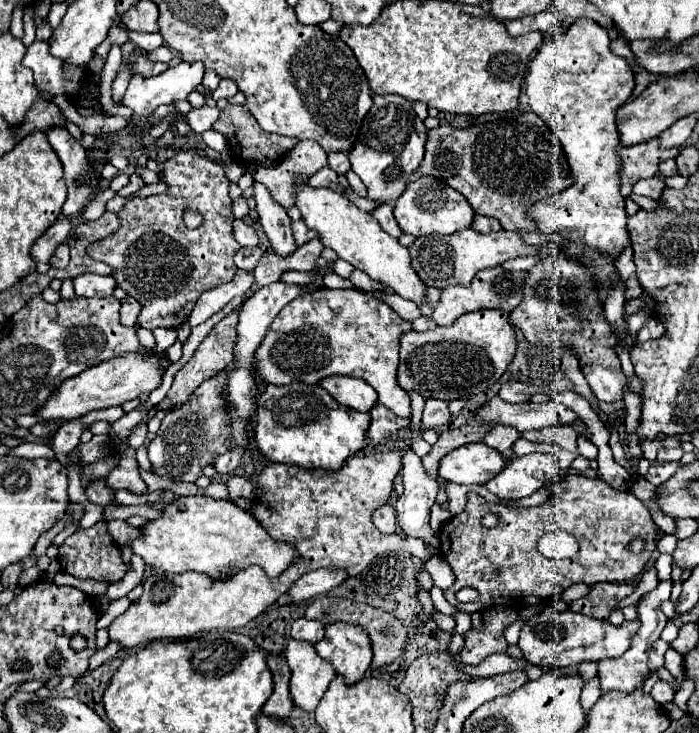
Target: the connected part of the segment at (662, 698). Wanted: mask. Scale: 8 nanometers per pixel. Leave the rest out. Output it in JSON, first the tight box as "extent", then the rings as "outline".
{"extent":[650,681,674,705],"outline":[[[658,681],[658,683],[652,687],[652,693],[650,693],[650,695],[652,695],[654,701],[660,703],[660,705],[664,705],[666,701],[672,701],[672,699],[674,699],[674,693],[672,693],[672,689],[670,689],[670,685],[668,685],[666,681]]]}

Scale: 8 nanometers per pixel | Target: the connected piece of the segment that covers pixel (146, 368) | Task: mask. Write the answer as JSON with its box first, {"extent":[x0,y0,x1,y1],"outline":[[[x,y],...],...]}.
{"extent":[36,347,166,421],"outline":[[[140,347],[134,353],[120,355],[110,361],[102,361],[100,365],[94,365],[92,369],[86,369],[84,373],[64,381],[64,385],[60,385],[60,389],[48,399],[48,403],[44,403],[44,407],[40,407],[40,413],[36,413],[36,415],[42,417],[44,421],[48,421],[48,419],[70,421],[88,411],[122,405],[124,401],[136,399],[142,393],[150,393],[162,383],[162,375],[164,375],[162,361],[164,359],[166,359],[166,353],[158,353],[156,349],[148,351],[148,349]]]}

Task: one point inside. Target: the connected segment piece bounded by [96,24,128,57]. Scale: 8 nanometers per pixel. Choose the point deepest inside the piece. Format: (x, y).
(118, 35)

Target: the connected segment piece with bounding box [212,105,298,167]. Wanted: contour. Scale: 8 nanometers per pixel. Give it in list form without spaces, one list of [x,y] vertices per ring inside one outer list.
[[[228,105],[226,109],[222,109],[222,113],[220,113],[218,121],[212,125],[212,129],[222,133],[228,139],[234,159],[244,163],[244,165],[268,165],[268,167],[272,167],[276,163],[280,163],[278,159],[282,159],[298,143],[296,137],[264,133],[264,129],[260,129],[260,125],[254,121],[252,113],[248,113],[248,109],[240,107],[240,105]]]

